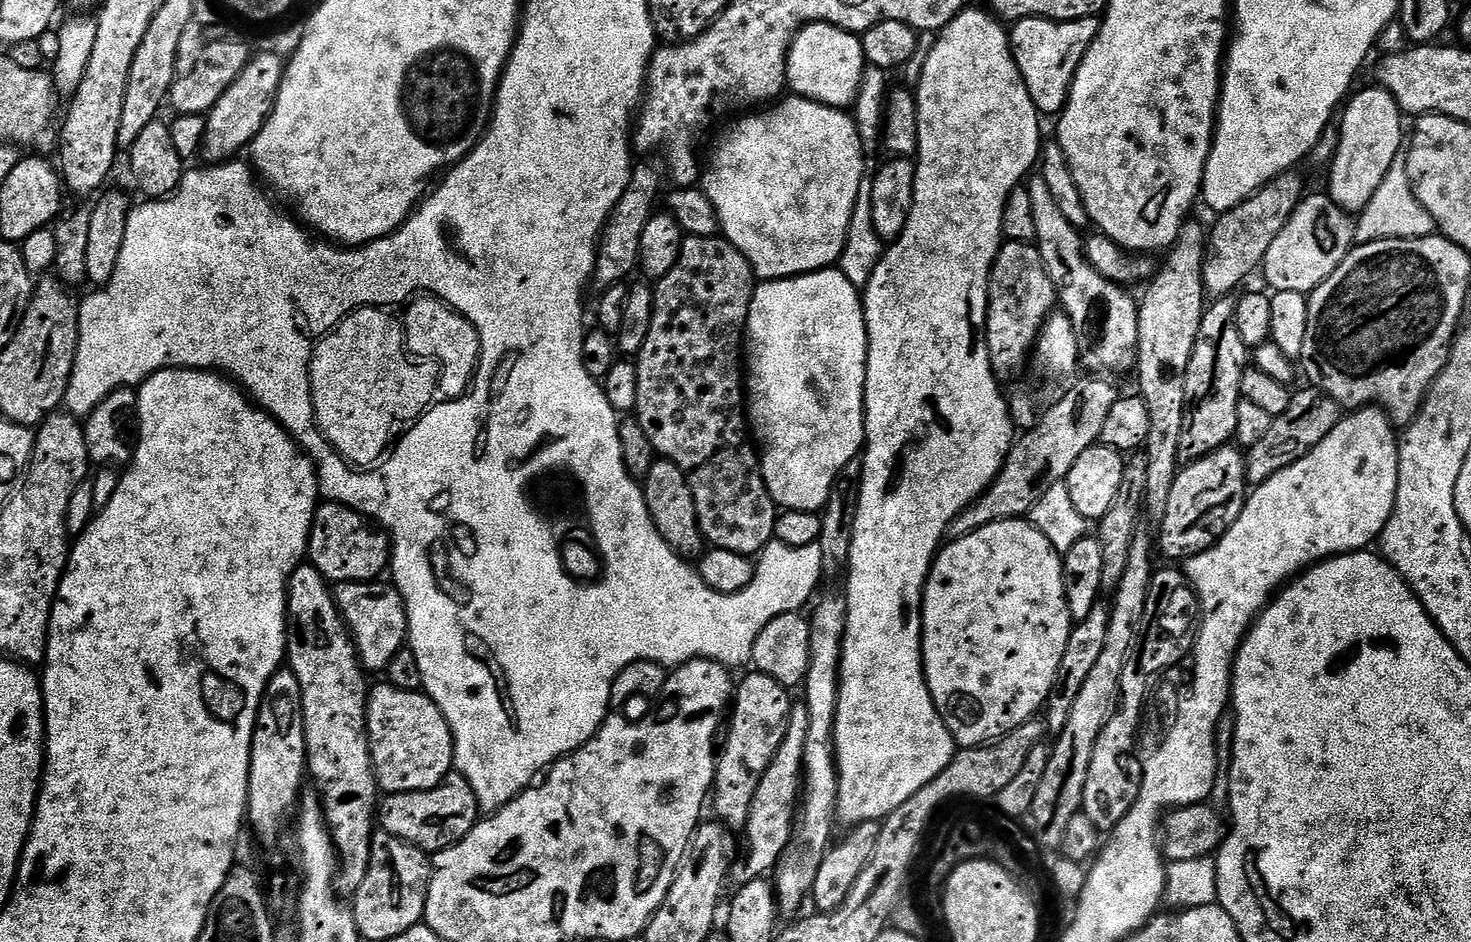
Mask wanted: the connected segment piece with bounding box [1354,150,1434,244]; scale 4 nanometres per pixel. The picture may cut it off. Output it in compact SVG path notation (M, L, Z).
M1401 150L1394 162L1390 162L1390 170L1386 170L1386 178L1382 178L1382 186L1374 190L1374 198L1355 217L1354 240L1356 244L1369 244L1379 240L1413 240L1423 236L1431 236L1434 225L1430 214L1418 202L1408 177L1408 153Z

